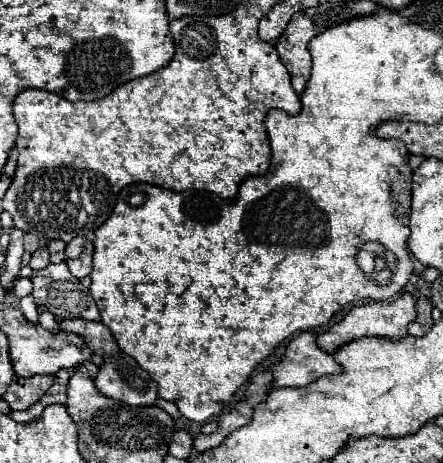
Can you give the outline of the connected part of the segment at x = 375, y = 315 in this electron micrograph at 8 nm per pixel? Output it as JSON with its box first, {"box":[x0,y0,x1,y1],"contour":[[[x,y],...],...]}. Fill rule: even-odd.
{"box":[317,293,415,353],"contour":[[[411,293],[401,295],[399,299],[391,301],[391,303],[361,303],[357,307],[353,307],[347,317],[339,323],[335,323],[329,331],[321,333],[317,337],[317,343],[323,351],[327,353],[335,353],[339,347],[363,339],[363,337],[381,337],[381,339],[403,339],[407,335],[407,325],[411,321],[415,321],[415,297]]]}

